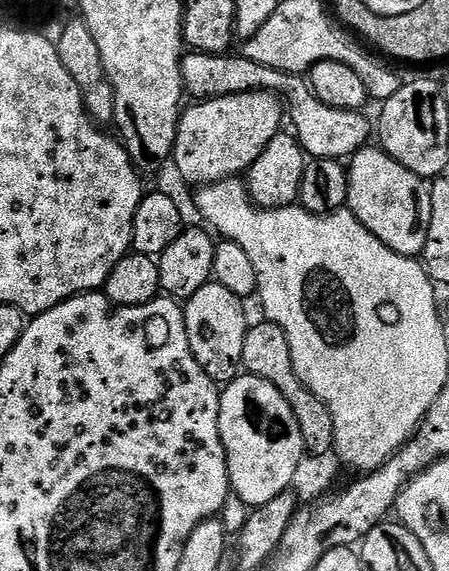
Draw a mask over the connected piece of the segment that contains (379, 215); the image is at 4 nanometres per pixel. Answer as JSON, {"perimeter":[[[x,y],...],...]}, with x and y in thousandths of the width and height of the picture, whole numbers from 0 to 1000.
{"perimeter":[[[815,257],[788,270],[773,289],[777,305],[777,349],[773,364],[795,378],[795,387],[826,405],[871,440],[900,450],[935,452],[951,426],[951,391],[960,391],[960,349],[955,324],[940,312],[927,310],[906,292],[898,292],[878,275],[866,273],[846,257]]]}

